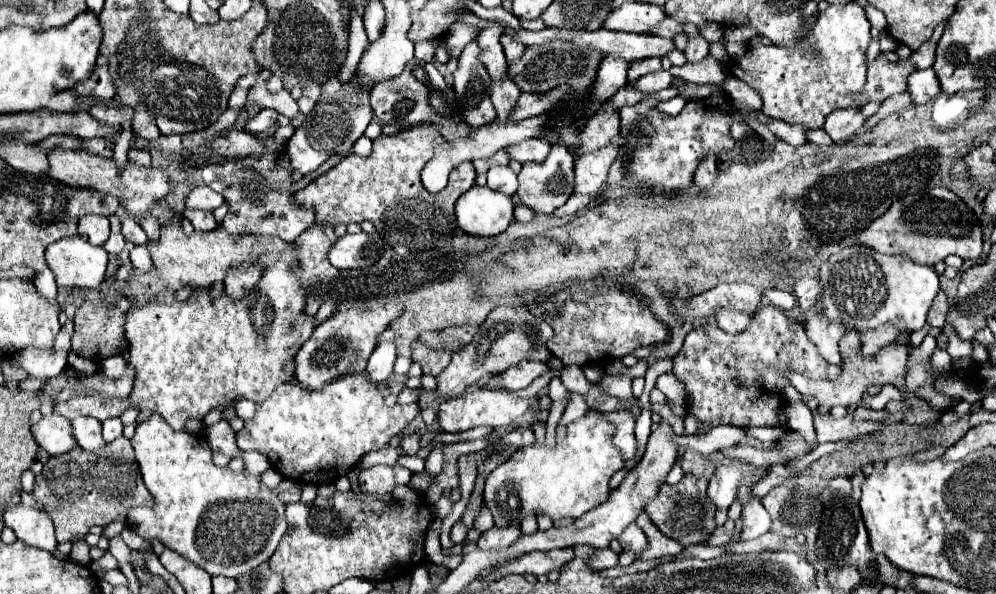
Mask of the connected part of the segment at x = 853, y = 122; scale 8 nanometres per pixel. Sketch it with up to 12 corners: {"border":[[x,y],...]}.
{"border":[[857,108],[835,110],[823,130],[833,142],[851,138],[865,118]]}

